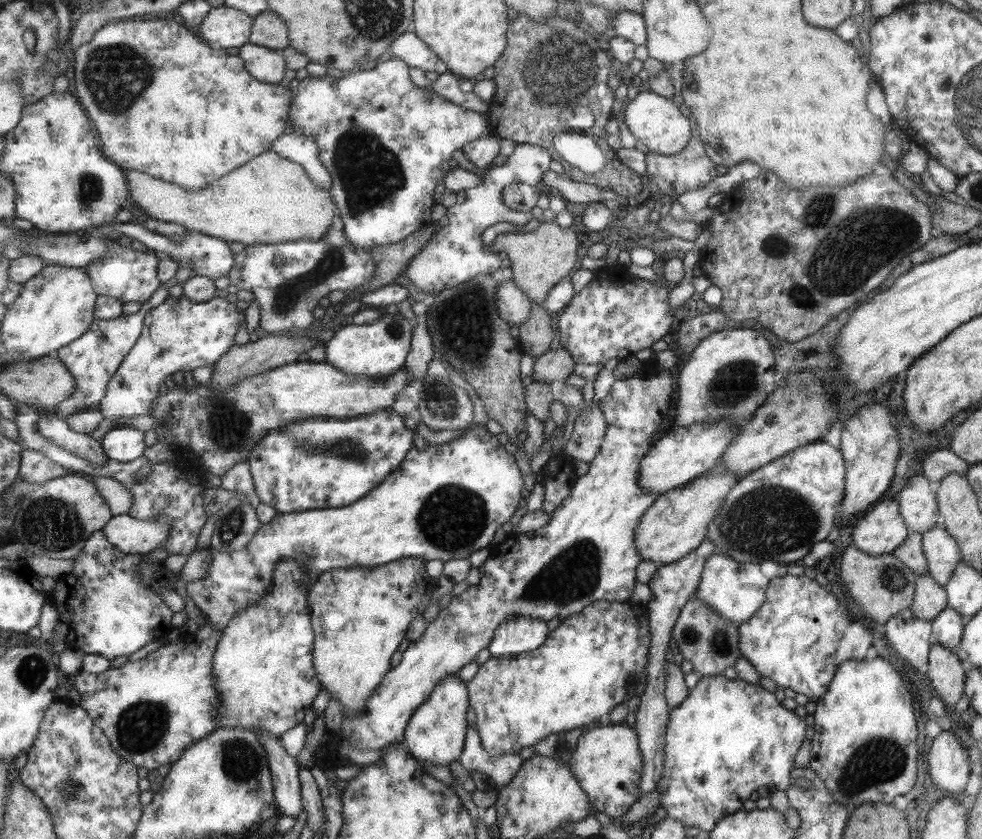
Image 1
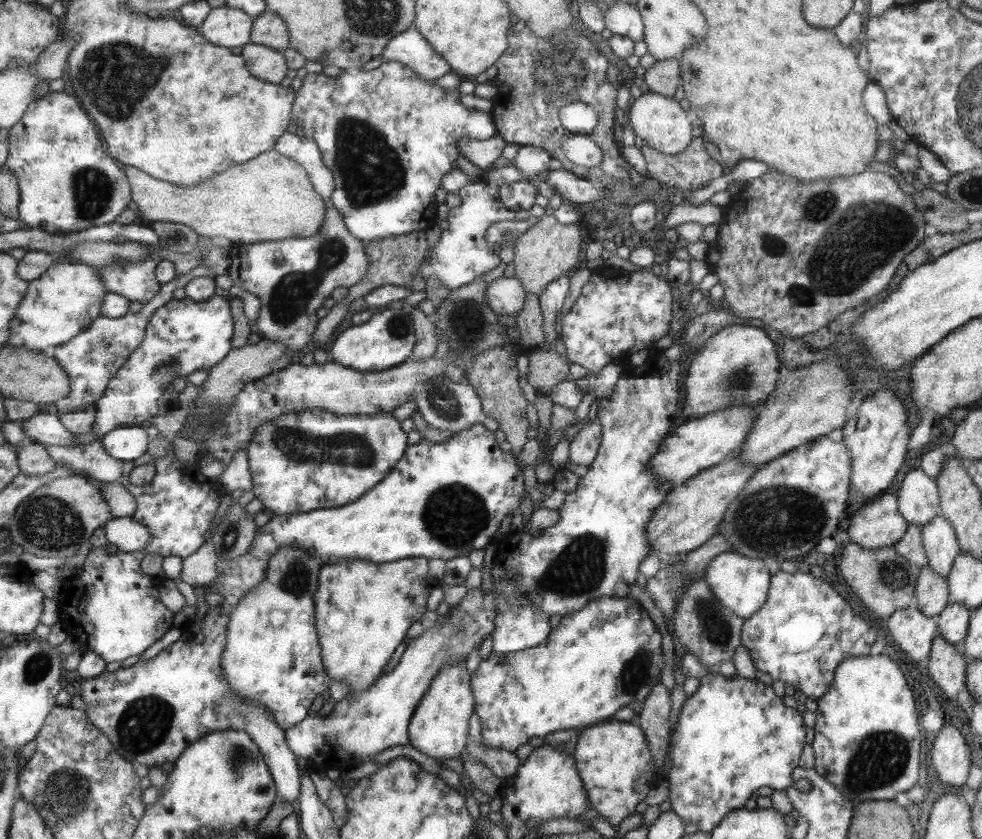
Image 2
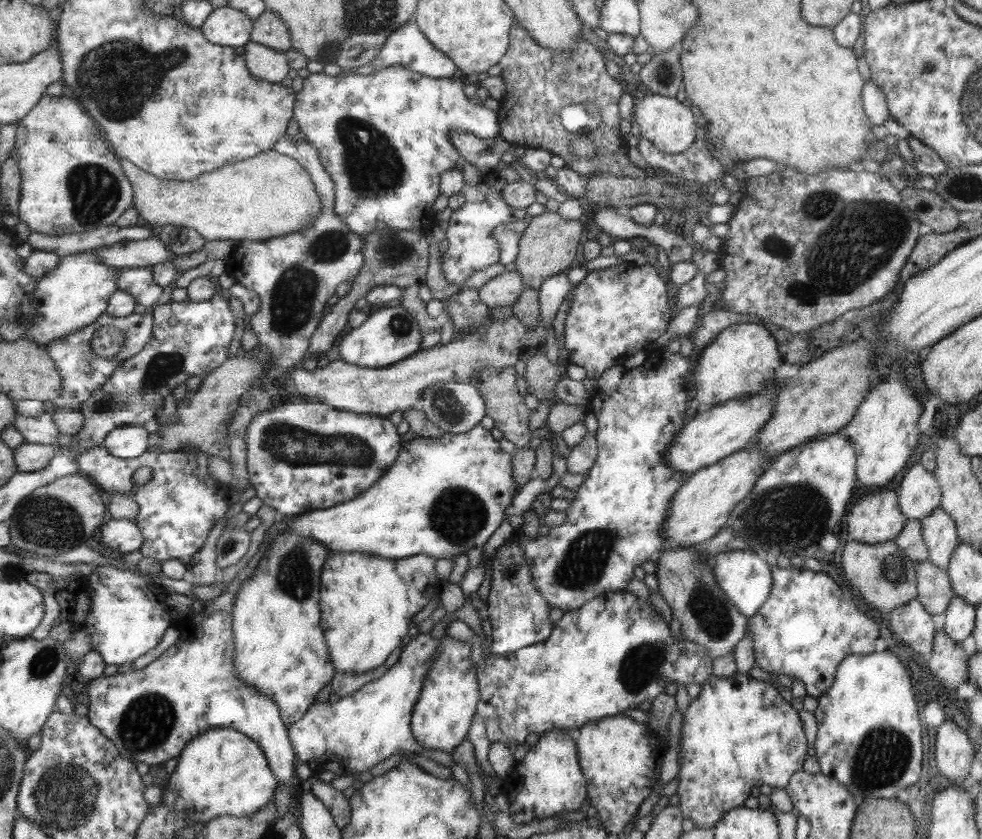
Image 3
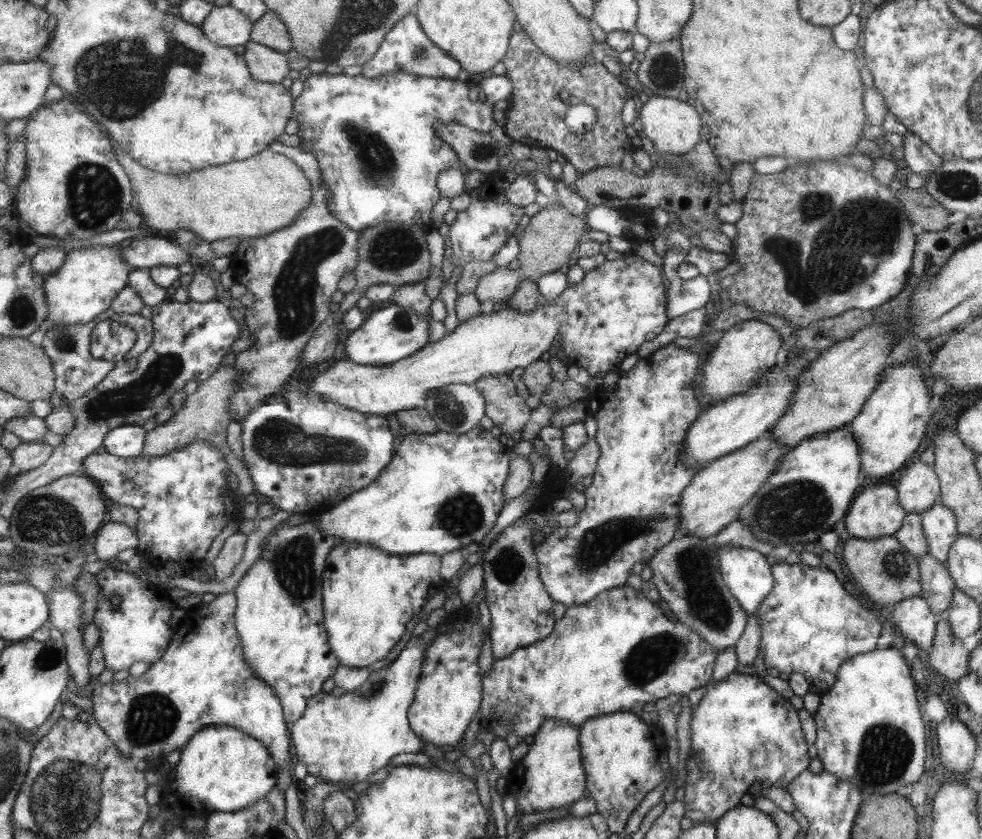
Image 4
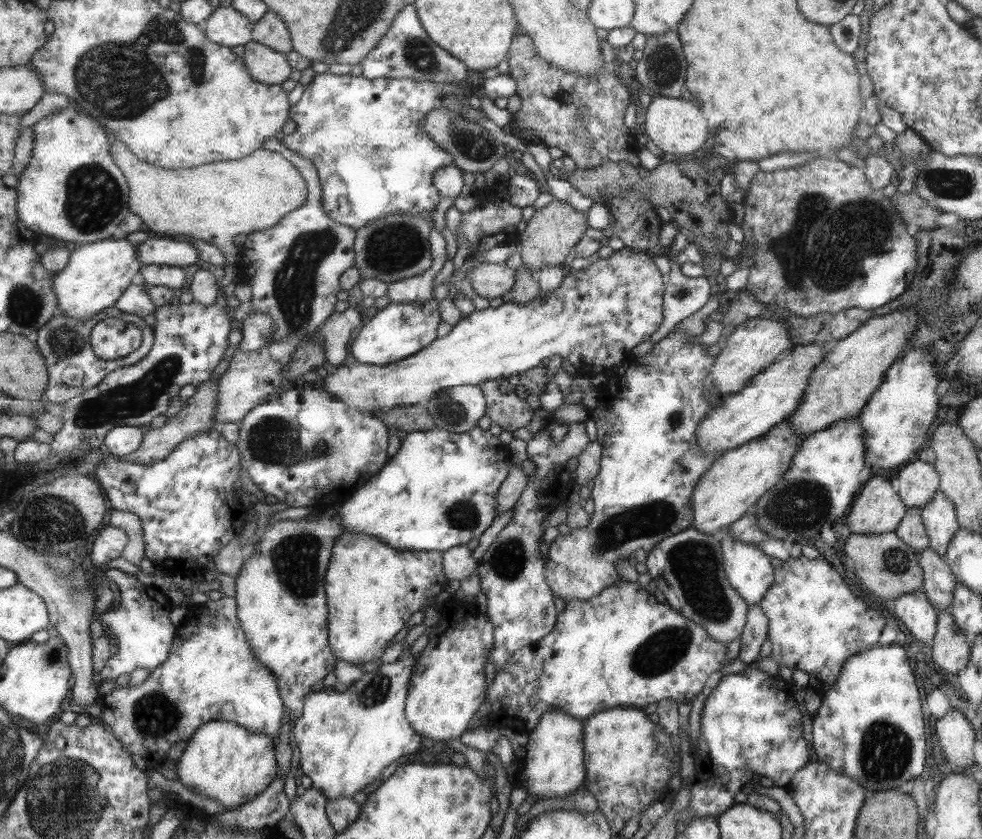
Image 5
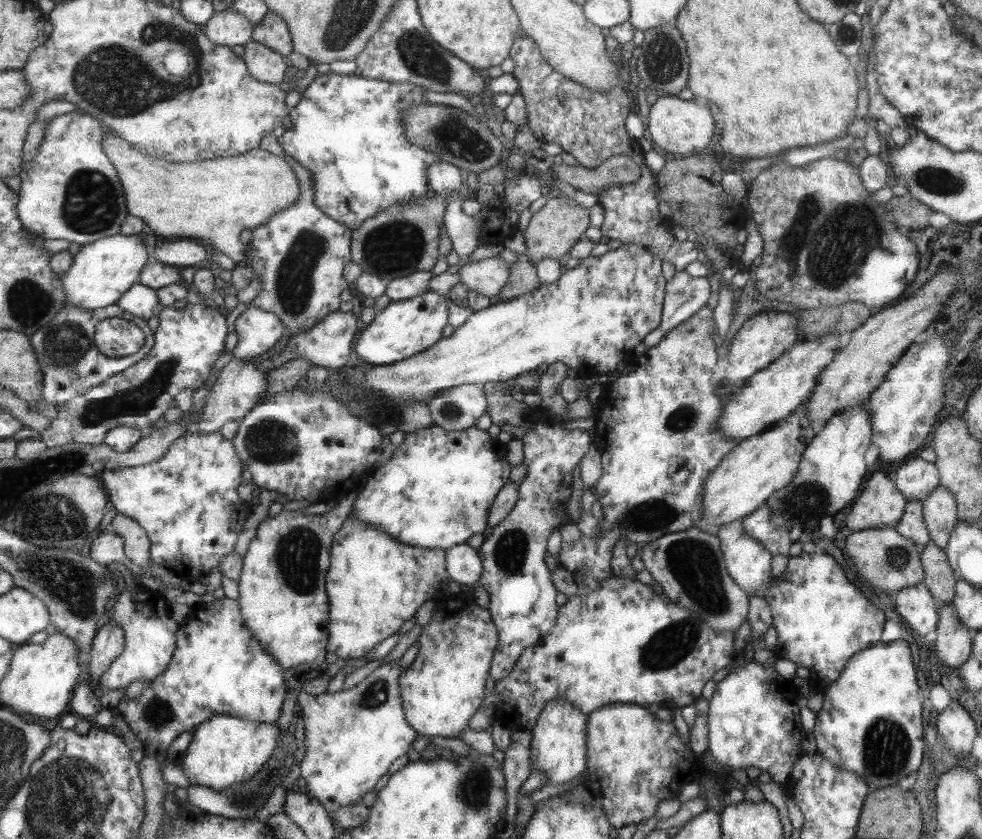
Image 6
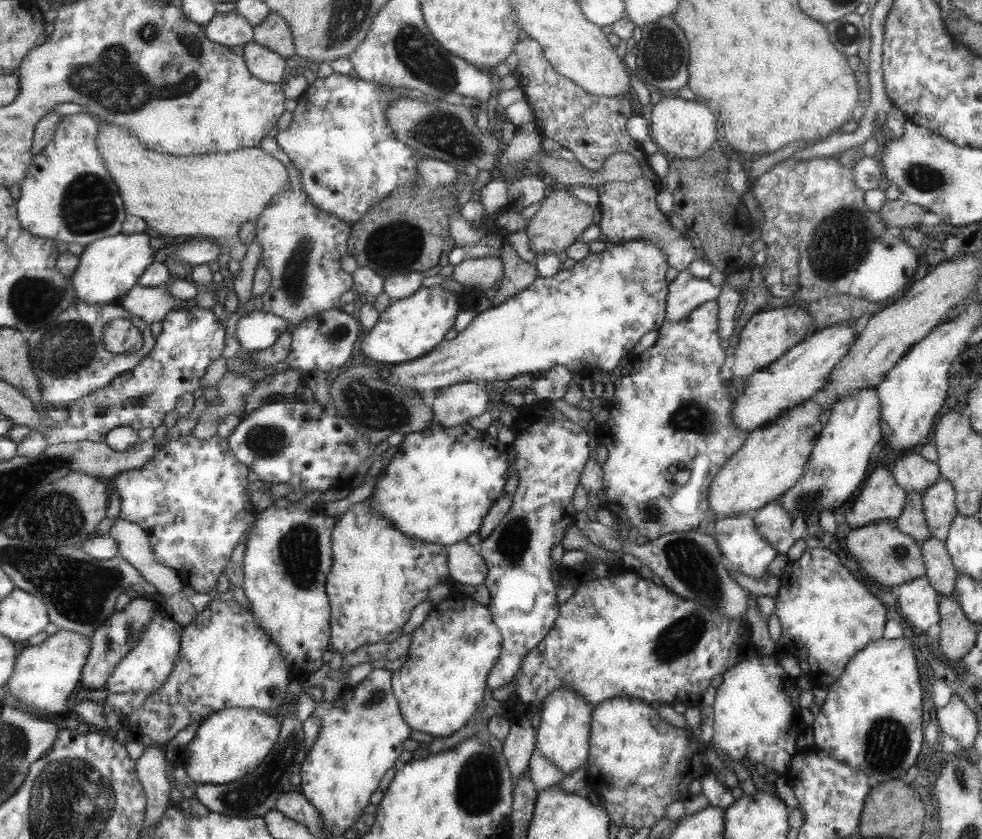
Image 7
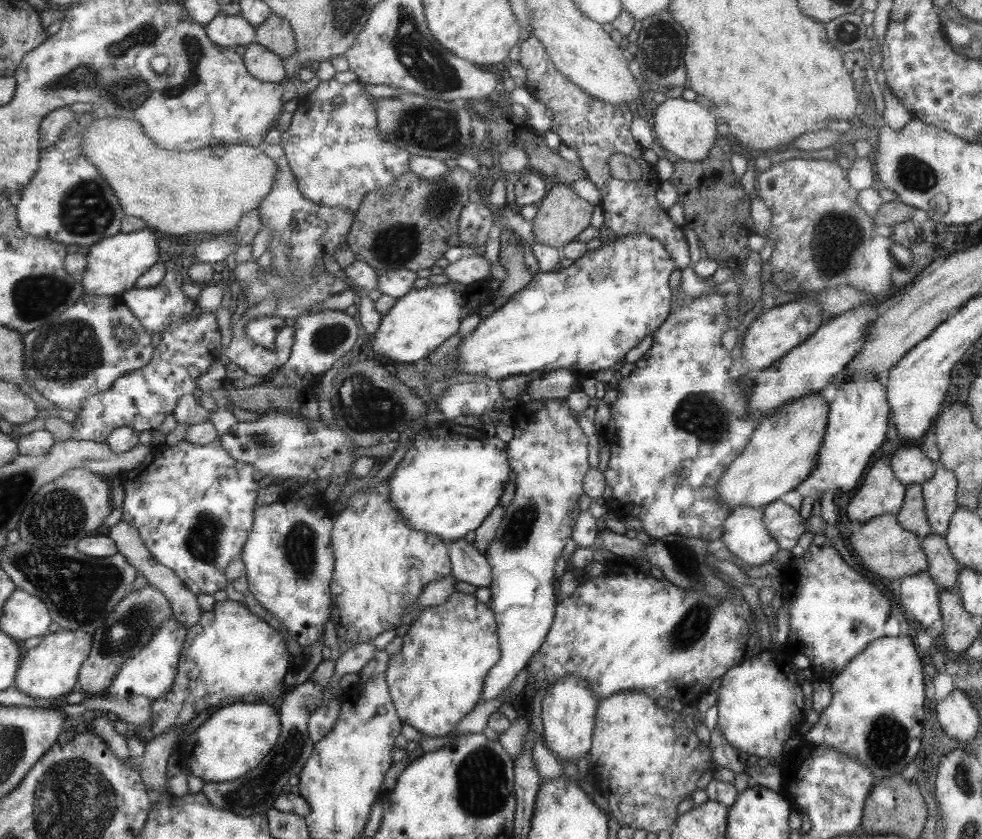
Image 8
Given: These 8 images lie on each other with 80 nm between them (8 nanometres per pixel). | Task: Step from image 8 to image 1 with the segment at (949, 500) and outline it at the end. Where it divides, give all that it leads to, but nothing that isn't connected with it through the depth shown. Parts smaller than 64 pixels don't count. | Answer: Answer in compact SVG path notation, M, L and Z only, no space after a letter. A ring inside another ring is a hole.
M940 522L922 534L922 551L928 566L927 573L931 575L935 583L943 587L953 574L955 565L961 562L961 552L957 541L947 532L945 527L941 526Z

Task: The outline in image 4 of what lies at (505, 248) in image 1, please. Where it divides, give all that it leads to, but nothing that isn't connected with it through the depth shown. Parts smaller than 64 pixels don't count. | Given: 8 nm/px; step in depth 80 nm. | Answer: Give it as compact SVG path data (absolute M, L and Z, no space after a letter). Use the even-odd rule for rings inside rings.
M565 208L540 209L531 216L529 224L524 228L521 238L518 238L518 256L521 276L531 282L536 282L541 276L563 269L563 262L569 260L569 254L577 247L577 240L585 230L585 222L579 216L566 212Z

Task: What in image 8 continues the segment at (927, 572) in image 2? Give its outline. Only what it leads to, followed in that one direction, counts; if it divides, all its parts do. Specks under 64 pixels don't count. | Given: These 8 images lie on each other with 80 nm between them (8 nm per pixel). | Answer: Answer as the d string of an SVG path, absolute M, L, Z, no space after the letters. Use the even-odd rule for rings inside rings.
M931 532L924 536L921 545L923 552L929 558L926 570L930 573L931 580L939 585L940 592L943 589L955 589L960 566L953 558L944 537Z

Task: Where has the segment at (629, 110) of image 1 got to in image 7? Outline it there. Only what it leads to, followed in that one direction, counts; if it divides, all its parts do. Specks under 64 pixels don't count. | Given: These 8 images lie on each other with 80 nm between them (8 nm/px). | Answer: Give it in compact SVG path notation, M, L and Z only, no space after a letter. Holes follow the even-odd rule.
M663 94L656 104L651 105L647 114L652 142L679 158L699 158L709 146L713 146L713 142L717 142L715 116L697 102L689 102L676 95Z

